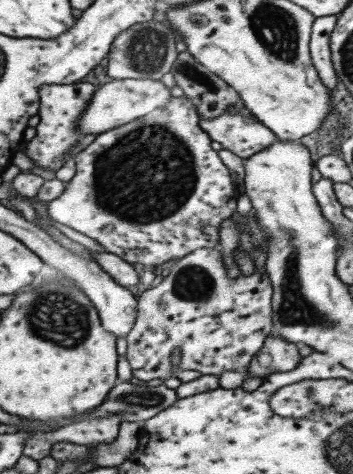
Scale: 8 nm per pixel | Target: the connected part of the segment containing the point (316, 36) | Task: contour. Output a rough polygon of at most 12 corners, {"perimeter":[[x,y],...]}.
{"perimeter":[[336,16],[314,18],[309,55],[322,84],[331,92],[336,75],[329,39]]}

